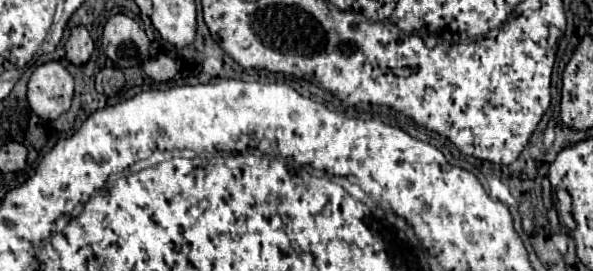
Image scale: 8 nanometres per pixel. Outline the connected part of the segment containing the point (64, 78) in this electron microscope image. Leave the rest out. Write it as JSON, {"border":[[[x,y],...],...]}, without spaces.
{"border":[[[59,62],[39,66],[27,86],[27,102],[43,120],[57,120],[69,110],[73,98],[73,78]]]}

